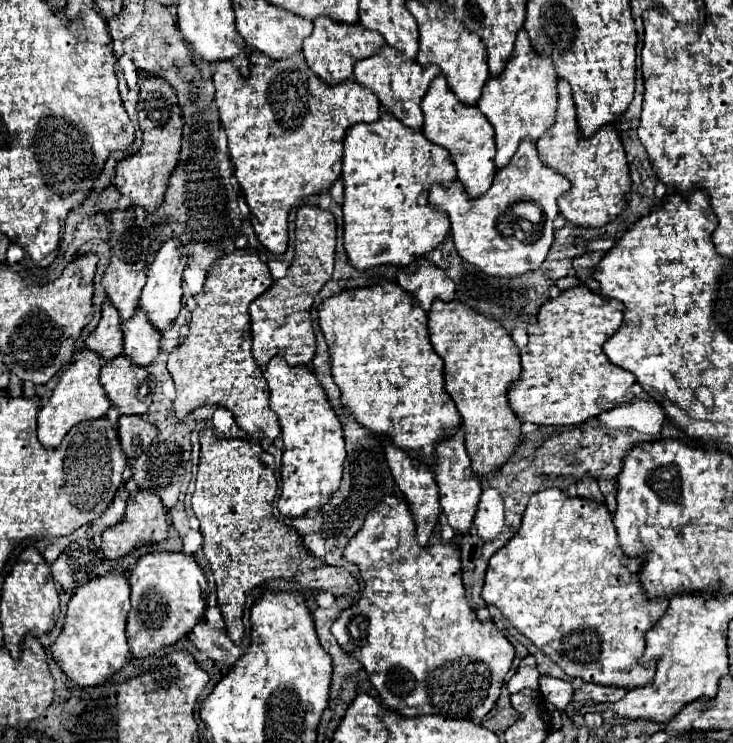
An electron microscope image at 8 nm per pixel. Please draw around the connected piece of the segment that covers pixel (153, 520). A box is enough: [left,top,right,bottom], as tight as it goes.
[102,490,168,560]

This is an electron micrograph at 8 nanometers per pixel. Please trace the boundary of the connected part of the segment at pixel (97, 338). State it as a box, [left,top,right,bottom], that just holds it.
[86,302,122,362]

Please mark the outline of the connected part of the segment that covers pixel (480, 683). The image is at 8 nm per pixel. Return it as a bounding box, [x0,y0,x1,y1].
[332,496,514,718]

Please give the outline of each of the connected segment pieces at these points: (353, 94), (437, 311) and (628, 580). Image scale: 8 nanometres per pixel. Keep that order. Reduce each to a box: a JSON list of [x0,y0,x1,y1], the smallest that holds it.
[[212,52,380,254],[428,300,522,480],[482,488,668,688]]

